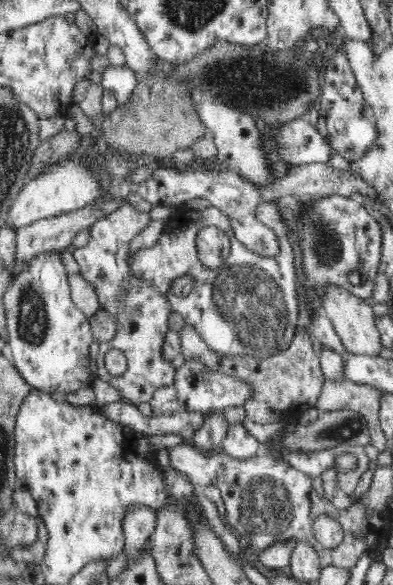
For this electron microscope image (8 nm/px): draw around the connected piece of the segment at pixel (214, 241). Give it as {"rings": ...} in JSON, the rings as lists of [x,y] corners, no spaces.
{"rings":[[[203,225],[197,232],[198,259],[205,267],[215,269],[223,265],[230,253],[230,239],[220,227]]]}

